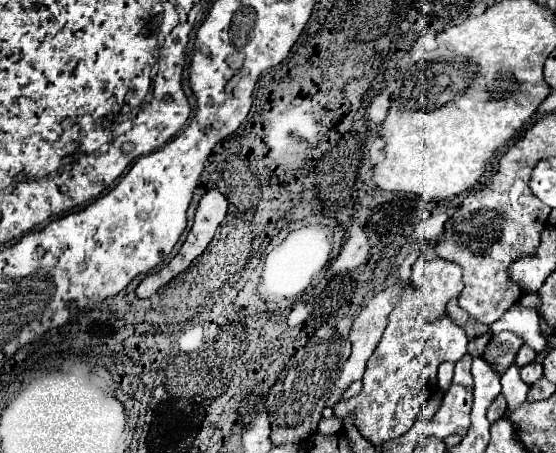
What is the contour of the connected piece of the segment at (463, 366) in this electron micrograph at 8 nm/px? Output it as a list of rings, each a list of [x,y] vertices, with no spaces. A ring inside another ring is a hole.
[[[470,355],[462,357],[462,359],[456,363],[456,369],[454,369],[454,383],[456,383],[456,385],[468,387],[468,389],[474,387],[472,373],[470,373],[470,365],[472,365],[472,357],[470,357]]]

